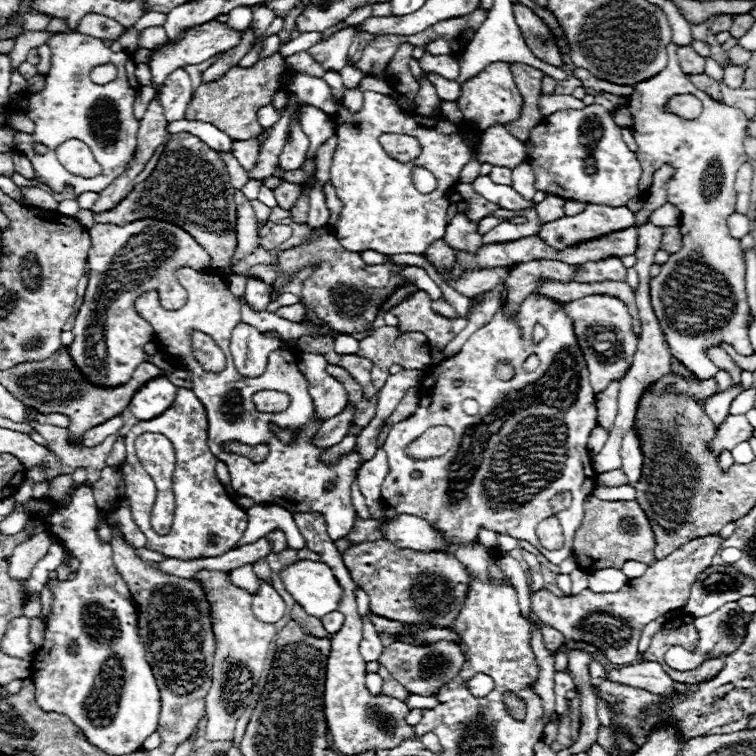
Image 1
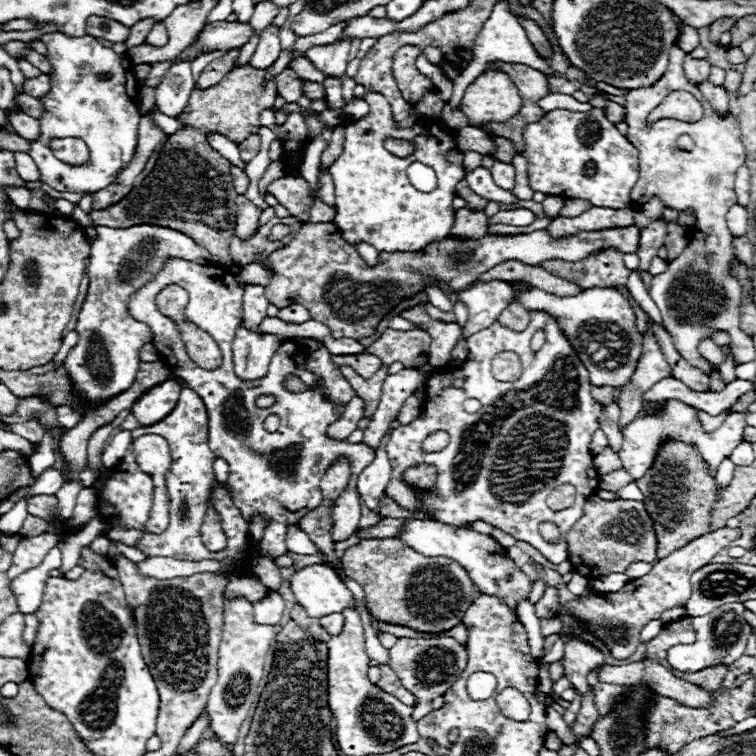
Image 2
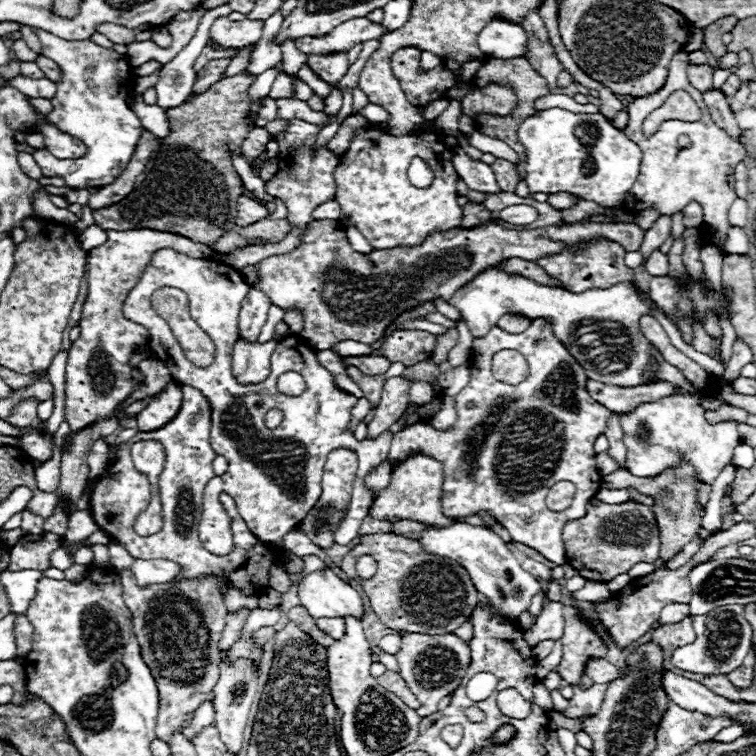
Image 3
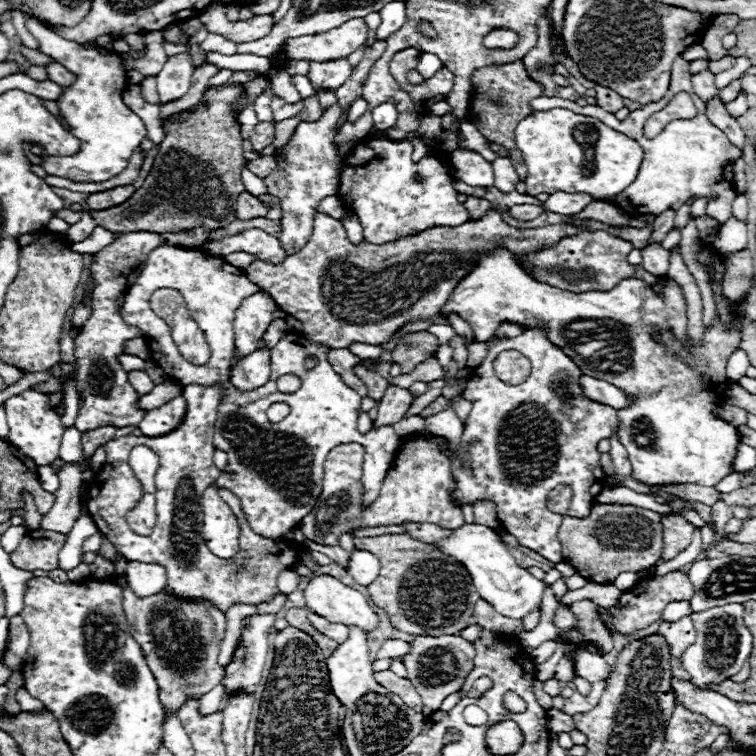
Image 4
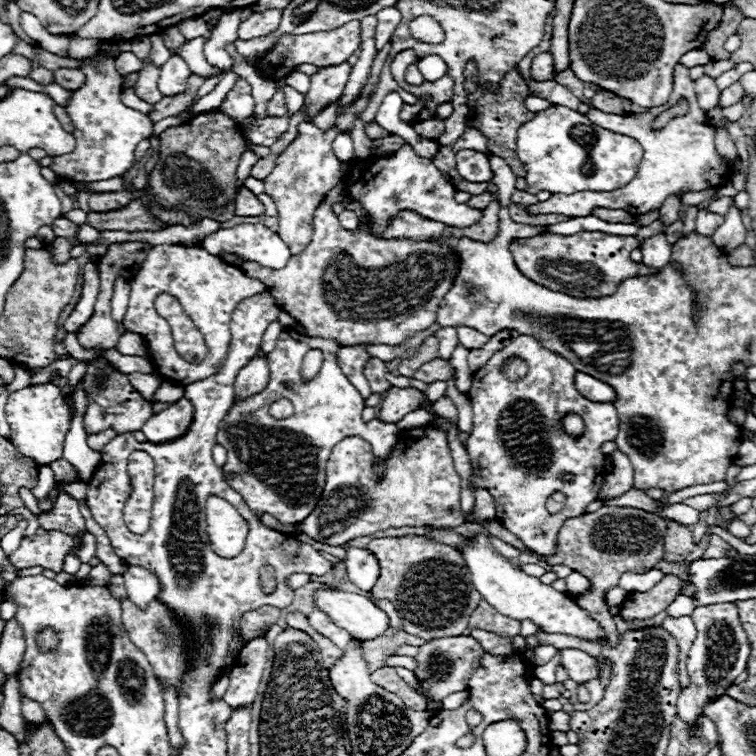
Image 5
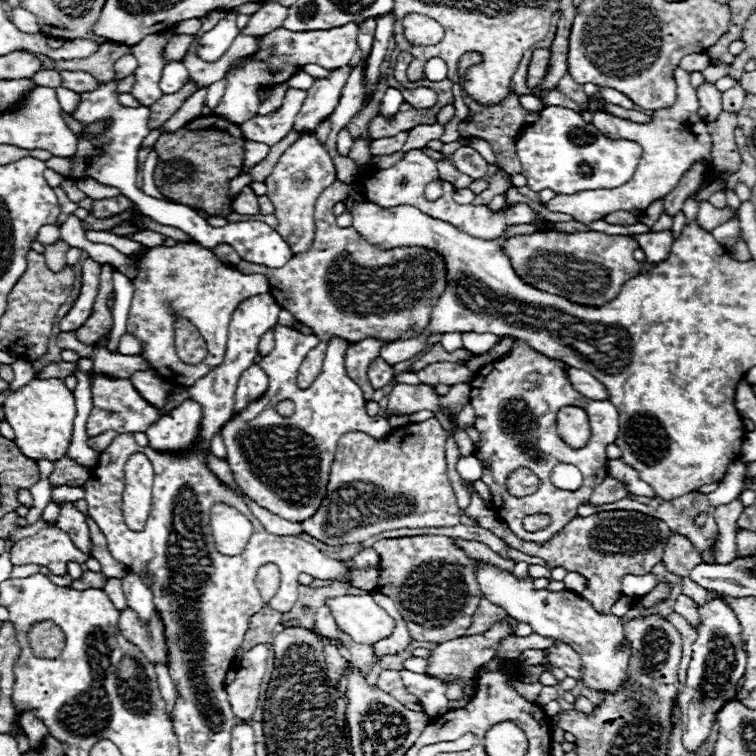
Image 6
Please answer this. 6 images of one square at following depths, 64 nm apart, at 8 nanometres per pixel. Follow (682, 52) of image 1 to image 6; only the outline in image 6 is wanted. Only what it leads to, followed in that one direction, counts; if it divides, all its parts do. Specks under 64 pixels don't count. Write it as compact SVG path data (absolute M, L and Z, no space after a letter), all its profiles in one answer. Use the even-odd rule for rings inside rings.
M702 84L698 88L698 100L700 100L700 108L704 112L700 112L704 122L712 122L718 120L720 112L722 112L722 94L716 90L714 84Z

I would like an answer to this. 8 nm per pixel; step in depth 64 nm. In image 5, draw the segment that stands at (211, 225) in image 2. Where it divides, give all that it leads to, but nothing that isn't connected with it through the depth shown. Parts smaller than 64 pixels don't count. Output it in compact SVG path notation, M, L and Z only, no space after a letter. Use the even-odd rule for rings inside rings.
M220 110L198 114L190 122L160 134L160 160L150 176L152 192L142 192L170 208L188 208L192 216L226 222L234 216L234 198L238 192L236 168L244 150L246 142L240 124ZM132 200L126 208L112 210L106 214L90 212L86 222L96 230L126 230L126 232L158 230L160 226L164 226L164 222L152 218L152 214L140 204L140 200Z

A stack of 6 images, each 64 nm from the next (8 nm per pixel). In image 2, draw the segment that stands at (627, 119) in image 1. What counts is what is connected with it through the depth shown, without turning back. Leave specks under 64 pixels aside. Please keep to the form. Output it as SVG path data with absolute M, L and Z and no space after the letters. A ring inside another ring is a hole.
M610 100L610 104L606 104L606 108L604 108L604 114L606 114L612 122L618 122L618 120L622 120L622 118L626 116L626 110L624 110L624 106L620 106L620 104L616 104L616 102Z

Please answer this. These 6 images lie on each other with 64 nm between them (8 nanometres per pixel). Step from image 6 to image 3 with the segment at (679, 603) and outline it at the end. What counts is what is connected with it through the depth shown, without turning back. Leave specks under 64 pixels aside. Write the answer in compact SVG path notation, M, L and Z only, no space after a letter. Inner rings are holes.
M668 604L660 614L660 624L676 624L684 616L690 616L688 604Z

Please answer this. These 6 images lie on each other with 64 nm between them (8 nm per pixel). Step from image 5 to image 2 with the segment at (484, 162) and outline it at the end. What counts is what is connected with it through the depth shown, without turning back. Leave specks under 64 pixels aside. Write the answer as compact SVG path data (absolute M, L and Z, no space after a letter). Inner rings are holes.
M478 166L478 168L470 170L470 172L465 171L464 179L476 194L484 196L486 200L496 200L496 202L504 202L504 204L510 204L510 202L516 200L516 196L512 192L496 186L496 182L492 180L490 170L486 170L482 166Z

